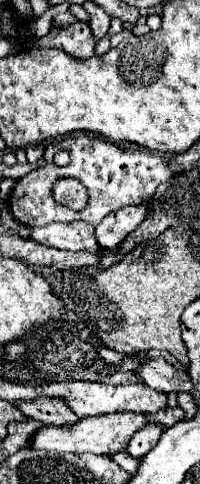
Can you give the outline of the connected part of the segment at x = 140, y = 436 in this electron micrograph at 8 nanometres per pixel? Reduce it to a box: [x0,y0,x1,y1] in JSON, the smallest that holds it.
[126,425,164,459]

